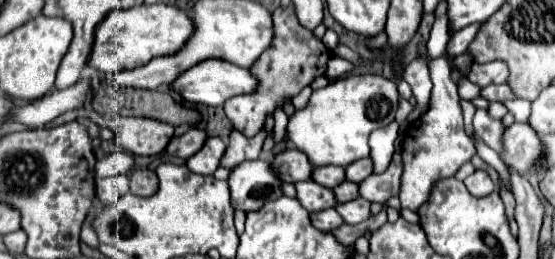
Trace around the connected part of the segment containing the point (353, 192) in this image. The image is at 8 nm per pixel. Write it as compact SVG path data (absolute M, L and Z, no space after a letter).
M343 182L341 186L335 186L333 192L337 194L339 202L349 202L349 200L355 200L359 196L359 184L355 184L355 182Z

